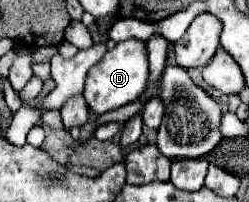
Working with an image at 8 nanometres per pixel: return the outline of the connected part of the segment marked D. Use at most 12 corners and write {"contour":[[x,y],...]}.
{"contour":[[145,40],[117,42],[89,70],[95,114],[135,102],[149,82]]}

